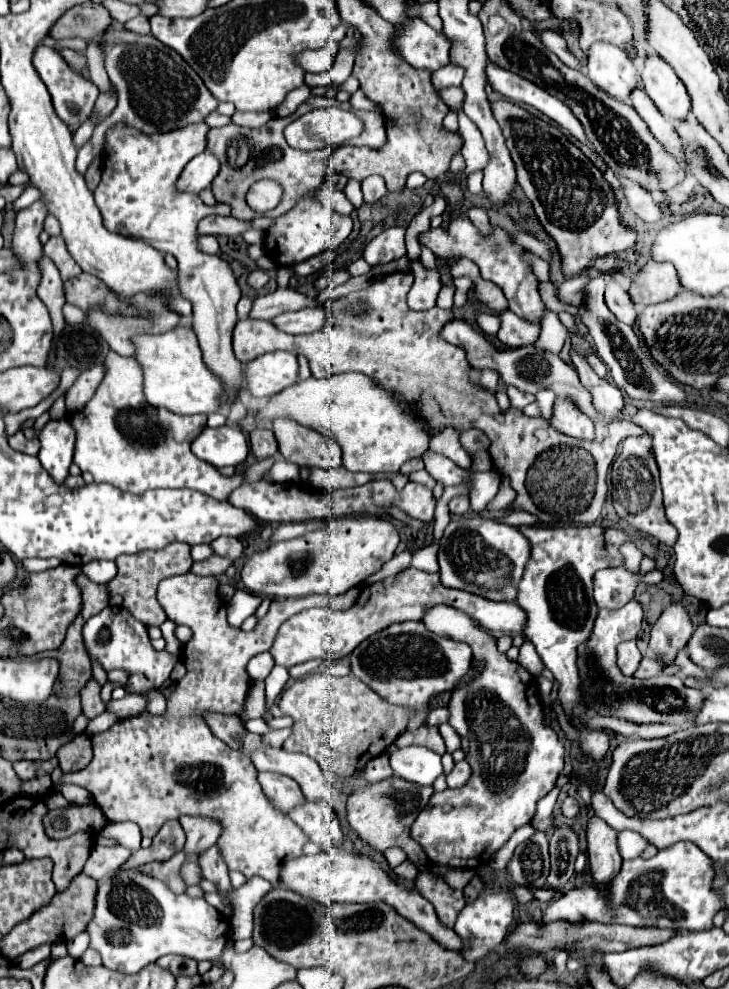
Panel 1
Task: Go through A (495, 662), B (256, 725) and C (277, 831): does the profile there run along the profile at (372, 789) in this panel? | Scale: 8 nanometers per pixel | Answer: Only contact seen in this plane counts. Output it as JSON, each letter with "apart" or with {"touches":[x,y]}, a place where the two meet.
{"A":{"touches":[414,838]},"B":"apart","C":"apart"}

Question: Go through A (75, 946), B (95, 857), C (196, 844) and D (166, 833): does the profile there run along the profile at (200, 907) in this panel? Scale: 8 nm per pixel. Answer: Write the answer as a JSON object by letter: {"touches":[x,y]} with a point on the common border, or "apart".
{"A":{"touches":[88,937]},"B":{"touches":[106,875]},"C":"apart","D":{"touches":[130,868]}}

